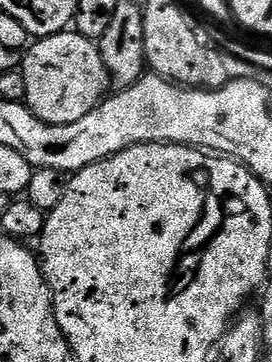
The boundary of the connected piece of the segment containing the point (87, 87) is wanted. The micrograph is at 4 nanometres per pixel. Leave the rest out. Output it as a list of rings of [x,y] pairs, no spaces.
[[[75,31],[55,33],[49,37],[33,40],[23,54],[22,72],[26,79],[24,101],[28,108],[38,119],[55,125],[78,123],[78,119],[82,119],[82,115],[86,115],[95,105],[99,105],[104,100],[110,89],[108,68],[100,54],[99,44]]]

